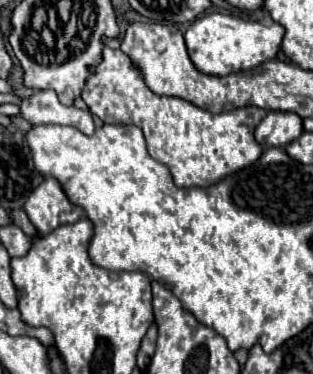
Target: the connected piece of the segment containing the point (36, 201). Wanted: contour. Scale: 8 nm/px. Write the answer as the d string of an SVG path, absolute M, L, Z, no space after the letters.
M46 178L26 200L24 212L36 230L46 236L54 228L70 222L78 222L84 216L80 206L74 206L62 192L58 180Z

